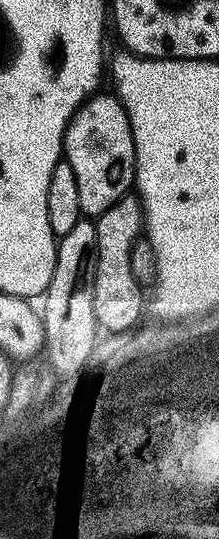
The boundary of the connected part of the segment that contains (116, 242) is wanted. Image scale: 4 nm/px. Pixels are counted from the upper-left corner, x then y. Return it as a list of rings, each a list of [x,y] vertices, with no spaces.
[[[137,196],[121,197],[108,211],[94,221],[96,239],[92,250],[92,299],[96,307],[98,324],[106,333],[128,331],[135,328],[143,314],[143,286],[132,275],[130,252],[144,229],[142,202]]]

